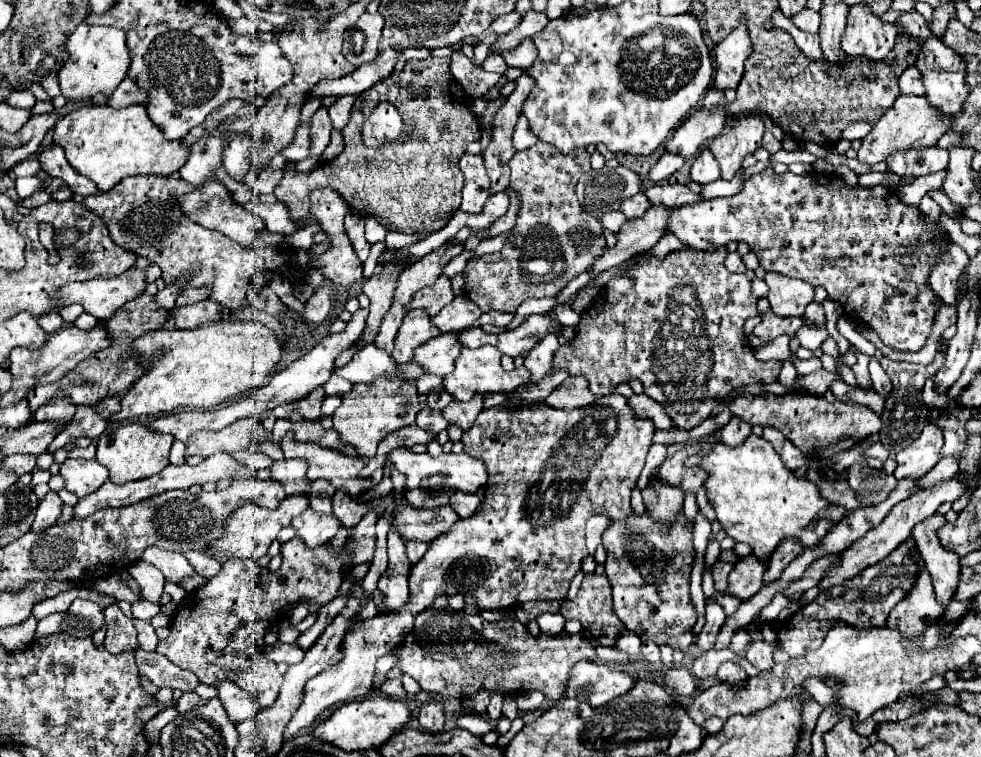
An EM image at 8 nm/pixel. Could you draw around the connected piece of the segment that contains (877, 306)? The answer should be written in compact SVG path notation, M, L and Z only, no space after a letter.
M765 169L749 177L743 191L733 197L709 201L701 199L691 205L671 209L667 233L679 237L683 245L703 251L717 249L729 241L745 241L759 257L763 269L803 279L813 287L823 285L829 297L843 307L849 319L871 327L887 347L899 351L919 351L925 345L933 329L935 313L941 307L941 299L927 285L927 279L931 265L939 251L945 249L941 245L949 241L949 235L941 227L937 227L935 233L929 231L923 223L921 211L917 207L905 205L896 191L881 185L851 187L837 175L777 175L773 169Z

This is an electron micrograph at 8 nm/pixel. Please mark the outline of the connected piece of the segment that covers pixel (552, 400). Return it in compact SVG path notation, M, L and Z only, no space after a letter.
M567 377L567 379L565 379L559 387L555 387L555 391L545 399L547 405L551 405L551 407L563 407L563 409L591 405L591 401L595 401L595 395L587 389L587 383L585 383L581 377Z

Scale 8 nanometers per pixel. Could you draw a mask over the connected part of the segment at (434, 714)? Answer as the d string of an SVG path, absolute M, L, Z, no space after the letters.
M429 699L425 705L421 705L417 719L419 719L421 727L427 731L433 731L433 733L443 731L445 723L443 705L437 703L435 699Z

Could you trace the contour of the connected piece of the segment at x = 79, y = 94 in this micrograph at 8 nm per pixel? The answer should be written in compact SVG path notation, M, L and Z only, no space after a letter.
M83 21L67 37L65 49L69 57L59 71L59 85L61 93L67 99L91 99L95 93L107 97L127 77L129 51L127 51L127 33L123 29L107 25L91 27Z

